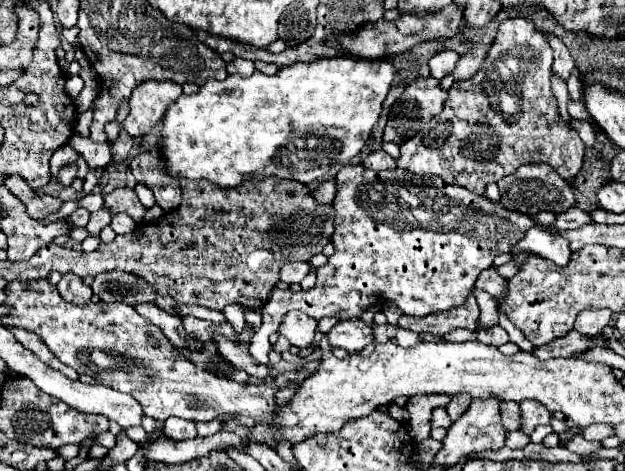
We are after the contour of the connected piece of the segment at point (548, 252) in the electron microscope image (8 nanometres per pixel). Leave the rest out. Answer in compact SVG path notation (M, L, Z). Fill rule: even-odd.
M533 226L531 230L527 230L527 234L511 248L513 256L519 256L523 252L549 258L557 266L565 266L567 258L571 256L567 240L559 236L551 226Z

